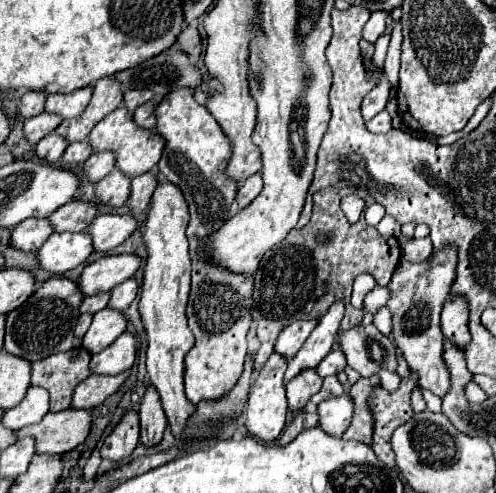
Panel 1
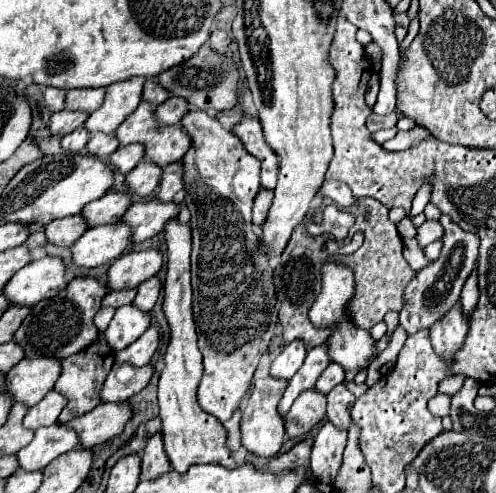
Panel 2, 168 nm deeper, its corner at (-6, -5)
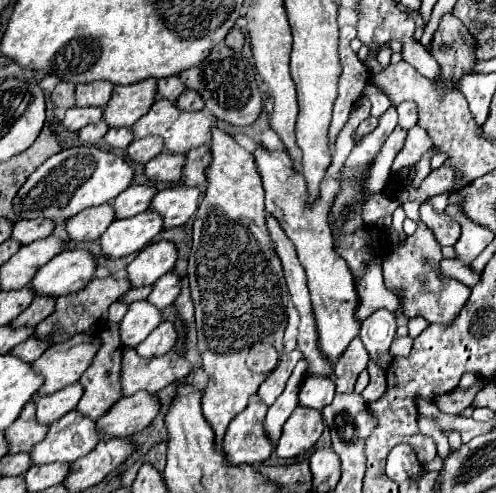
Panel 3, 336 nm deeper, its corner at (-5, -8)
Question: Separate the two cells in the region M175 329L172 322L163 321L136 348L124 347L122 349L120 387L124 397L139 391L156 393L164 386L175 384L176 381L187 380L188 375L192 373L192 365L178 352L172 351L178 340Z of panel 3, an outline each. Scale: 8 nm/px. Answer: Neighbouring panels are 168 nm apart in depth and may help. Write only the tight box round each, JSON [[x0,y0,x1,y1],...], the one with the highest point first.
[[134,321,178,359],[120,348,192,397]]

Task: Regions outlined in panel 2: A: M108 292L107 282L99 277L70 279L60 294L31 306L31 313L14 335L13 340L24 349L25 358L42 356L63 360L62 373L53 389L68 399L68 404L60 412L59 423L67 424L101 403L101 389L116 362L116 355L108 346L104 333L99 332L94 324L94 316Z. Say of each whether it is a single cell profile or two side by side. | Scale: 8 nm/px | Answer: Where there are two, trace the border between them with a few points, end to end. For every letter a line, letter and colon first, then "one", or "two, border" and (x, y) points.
A: two, border (99, 332), (87, 347), (67, 356), (63, 360)

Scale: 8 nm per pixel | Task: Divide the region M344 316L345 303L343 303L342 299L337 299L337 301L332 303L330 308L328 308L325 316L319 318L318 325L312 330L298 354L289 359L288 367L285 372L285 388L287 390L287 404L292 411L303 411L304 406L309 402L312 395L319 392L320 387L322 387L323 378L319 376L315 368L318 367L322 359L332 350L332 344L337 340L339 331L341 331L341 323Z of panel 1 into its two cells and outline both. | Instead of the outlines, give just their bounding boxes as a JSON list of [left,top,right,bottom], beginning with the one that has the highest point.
[[285,299,345,384],[285,368,323,412]]

